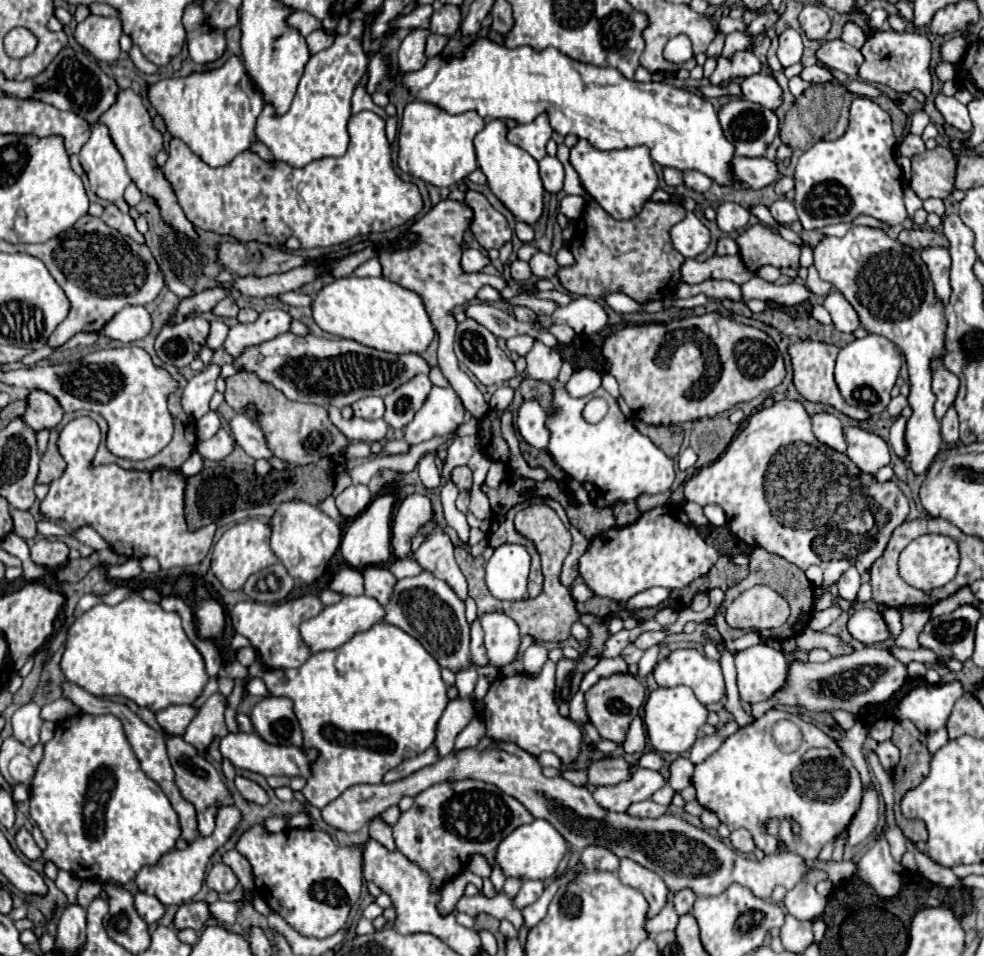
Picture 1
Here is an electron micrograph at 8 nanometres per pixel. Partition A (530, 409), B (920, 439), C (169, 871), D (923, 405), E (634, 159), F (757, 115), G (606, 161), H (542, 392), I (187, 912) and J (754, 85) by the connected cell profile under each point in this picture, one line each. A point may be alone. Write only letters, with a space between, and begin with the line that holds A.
A
B D
C
E G
F
H
I
J

